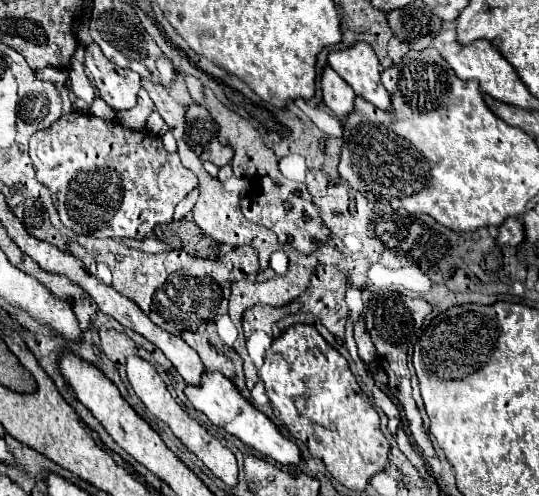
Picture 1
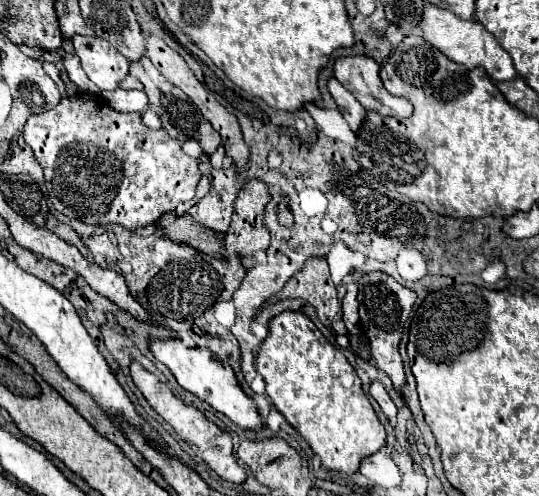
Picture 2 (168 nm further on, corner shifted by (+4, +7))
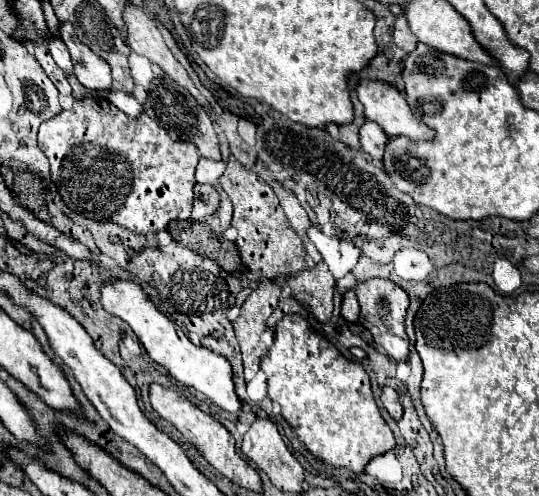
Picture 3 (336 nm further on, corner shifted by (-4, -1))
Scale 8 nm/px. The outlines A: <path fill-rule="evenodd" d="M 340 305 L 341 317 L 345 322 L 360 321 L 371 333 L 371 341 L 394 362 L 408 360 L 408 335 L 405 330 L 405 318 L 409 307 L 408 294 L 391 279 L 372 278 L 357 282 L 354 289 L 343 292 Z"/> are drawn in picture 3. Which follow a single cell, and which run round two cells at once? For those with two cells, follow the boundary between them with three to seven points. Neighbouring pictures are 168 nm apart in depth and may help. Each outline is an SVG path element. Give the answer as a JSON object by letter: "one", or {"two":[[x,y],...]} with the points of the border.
{"A":{"two":[[354,289],[359,306],[359,320]]}}

